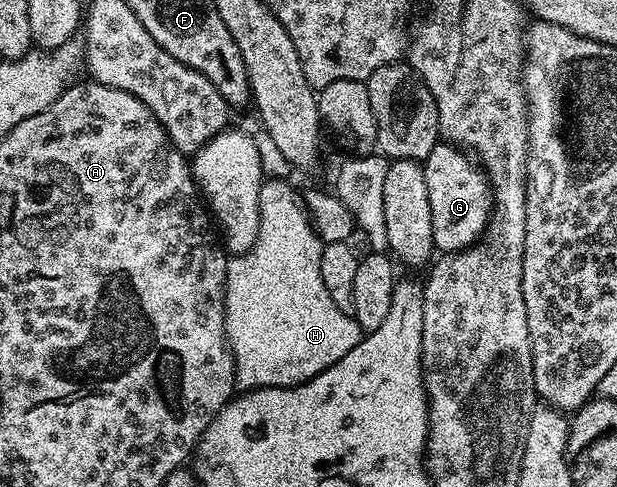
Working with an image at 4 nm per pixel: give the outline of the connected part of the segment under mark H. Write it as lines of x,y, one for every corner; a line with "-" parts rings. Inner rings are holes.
267,178
260,189
260,229
256,241
250,251
243,255
233,256
226,264
226,341
231,353
234,355
234,386
243,392
255,391
258,387
297,387
299,383
306,383
313,375
319,375
324,369
336,365
344,357
344,353
352,353
356,345
360,345
364,334
362,327
353,314
341,311
328,297
328,289
324,289
324,277
320,277
320,257
322,256
323,242
314,231
314,224
306,208
302,206
299,192
294,192
294,187
289,178

